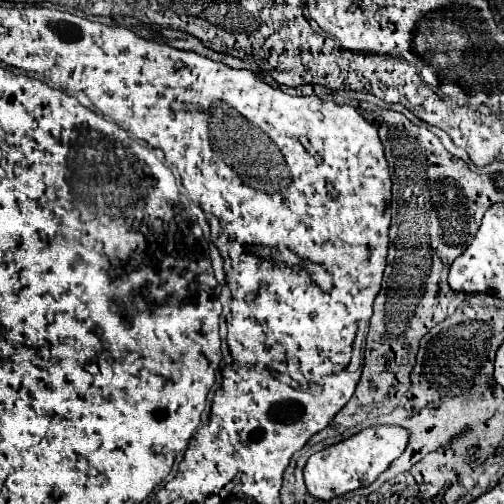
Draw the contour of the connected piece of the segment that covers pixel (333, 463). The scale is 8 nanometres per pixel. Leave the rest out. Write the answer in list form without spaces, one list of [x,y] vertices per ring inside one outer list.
[[[380,424],[380,426],[364,428],[362,432],[338,444],[332,444],[308,458],[304,468],[306,488],[318,500],[332,500],[360,486],[368,486],[390,466],[392,460],[396,460],[404,452],[408,440],[410,440],[410,432],[396,424]]]

